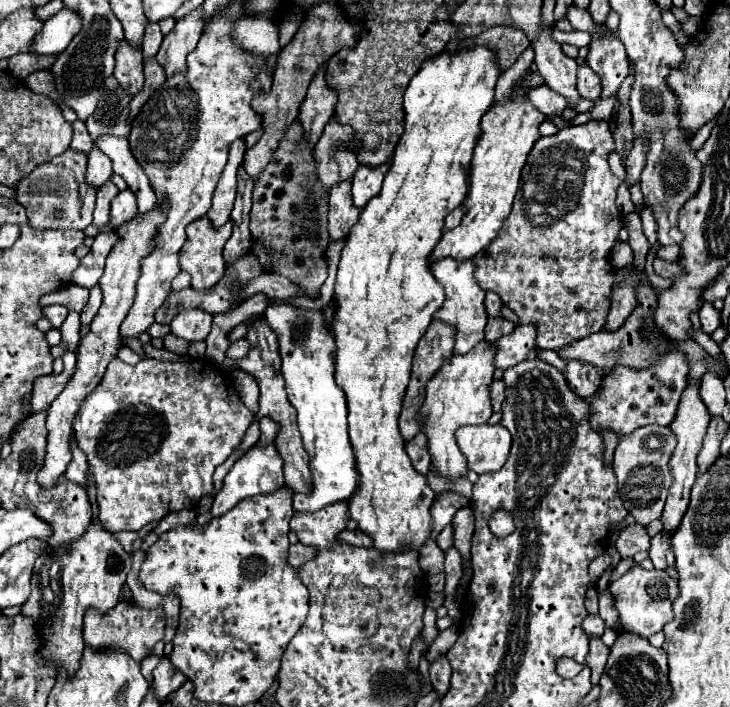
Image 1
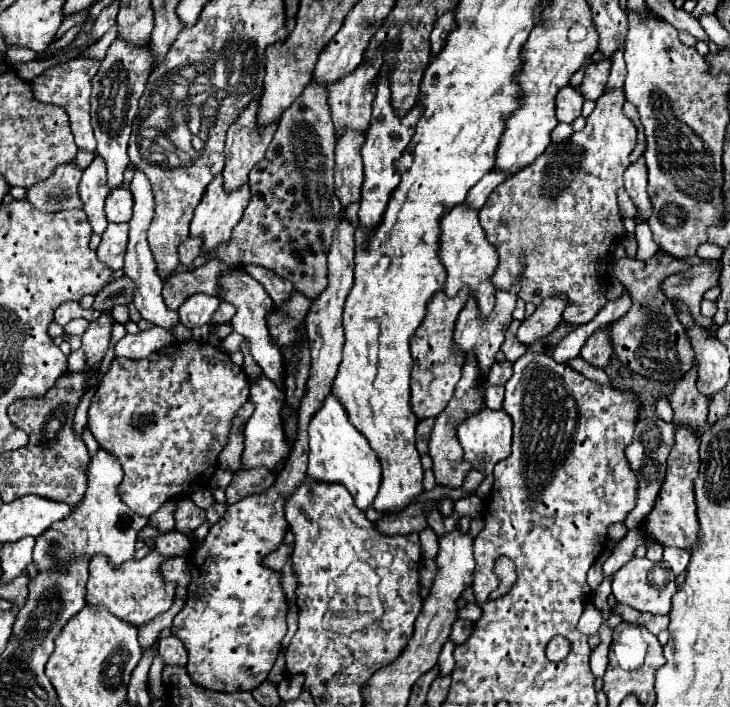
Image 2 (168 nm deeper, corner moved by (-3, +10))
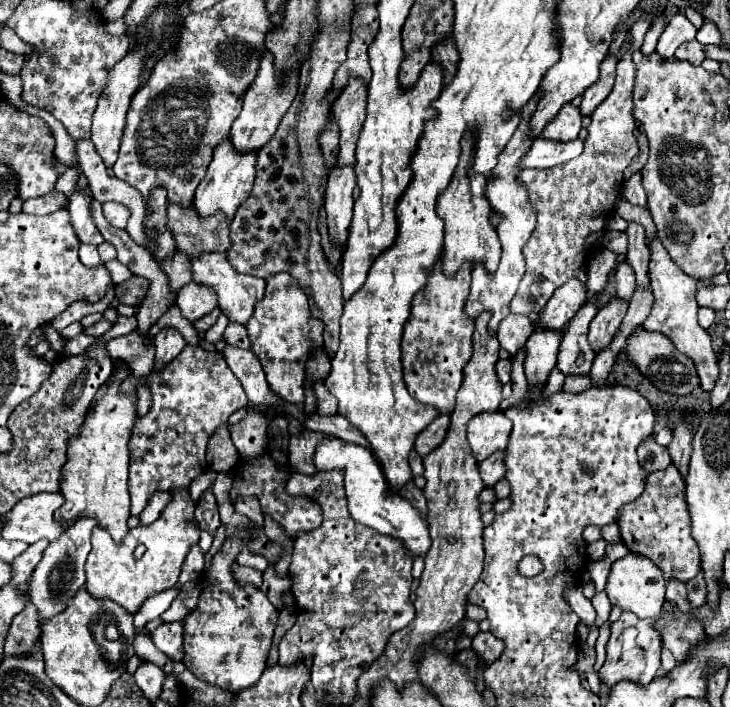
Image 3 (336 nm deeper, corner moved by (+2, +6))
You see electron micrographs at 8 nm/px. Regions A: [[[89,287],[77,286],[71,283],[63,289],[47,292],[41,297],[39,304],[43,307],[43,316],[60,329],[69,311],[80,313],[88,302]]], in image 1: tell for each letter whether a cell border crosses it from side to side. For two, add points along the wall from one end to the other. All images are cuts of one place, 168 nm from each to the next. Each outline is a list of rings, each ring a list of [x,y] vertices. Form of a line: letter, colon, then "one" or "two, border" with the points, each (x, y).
A: two, border (43, 307), (56, 302), (62, 304), (68, 311)

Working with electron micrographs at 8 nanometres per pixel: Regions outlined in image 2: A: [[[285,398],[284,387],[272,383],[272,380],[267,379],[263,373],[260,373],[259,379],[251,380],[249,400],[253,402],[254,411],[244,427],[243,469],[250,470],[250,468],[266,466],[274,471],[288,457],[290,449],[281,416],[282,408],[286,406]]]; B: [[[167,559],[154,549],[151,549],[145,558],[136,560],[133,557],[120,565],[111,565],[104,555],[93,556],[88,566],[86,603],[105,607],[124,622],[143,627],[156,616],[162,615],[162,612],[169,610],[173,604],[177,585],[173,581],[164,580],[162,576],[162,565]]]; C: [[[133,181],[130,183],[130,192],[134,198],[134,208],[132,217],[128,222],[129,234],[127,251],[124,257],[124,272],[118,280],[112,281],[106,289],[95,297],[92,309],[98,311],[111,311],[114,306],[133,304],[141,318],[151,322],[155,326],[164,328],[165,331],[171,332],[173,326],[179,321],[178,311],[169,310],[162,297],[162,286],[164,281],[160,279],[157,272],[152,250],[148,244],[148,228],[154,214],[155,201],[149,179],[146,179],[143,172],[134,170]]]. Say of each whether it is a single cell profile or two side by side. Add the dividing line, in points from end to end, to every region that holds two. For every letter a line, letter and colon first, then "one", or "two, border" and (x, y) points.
A: one
B: one
C: two, border (125, 275), (128, 275), (133, 280), (135, 286), (132, 302)

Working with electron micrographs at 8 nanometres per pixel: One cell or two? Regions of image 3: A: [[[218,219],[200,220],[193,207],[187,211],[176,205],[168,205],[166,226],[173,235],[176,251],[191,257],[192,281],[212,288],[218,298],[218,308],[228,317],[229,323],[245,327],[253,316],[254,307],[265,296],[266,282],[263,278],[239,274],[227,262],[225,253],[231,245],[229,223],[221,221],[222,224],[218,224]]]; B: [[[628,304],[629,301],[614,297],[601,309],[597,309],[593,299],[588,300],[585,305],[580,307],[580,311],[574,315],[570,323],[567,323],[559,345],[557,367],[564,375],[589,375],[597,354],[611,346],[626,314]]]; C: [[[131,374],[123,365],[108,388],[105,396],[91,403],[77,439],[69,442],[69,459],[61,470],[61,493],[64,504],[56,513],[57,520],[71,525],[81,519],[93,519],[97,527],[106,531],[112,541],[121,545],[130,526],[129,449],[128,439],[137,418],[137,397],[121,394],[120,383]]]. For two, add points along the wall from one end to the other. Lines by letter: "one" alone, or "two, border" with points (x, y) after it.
A: two, border (224, 253), (217, 251), (206, 252), (191, 257)
B: two, border (598, 309), (589, 321), (586, 334), (588, 345), (596, 355)
C: one

